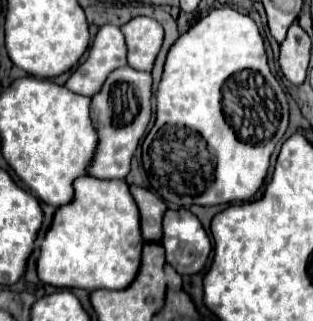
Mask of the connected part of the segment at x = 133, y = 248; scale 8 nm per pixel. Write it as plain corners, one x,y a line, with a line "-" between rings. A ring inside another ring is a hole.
79,176
73,200
57,208
45,232
35,262
37,276
41,282
57,288
85,288
89,292
99,288
123,290
135,278
141,246
139,210
131,200
127,182

